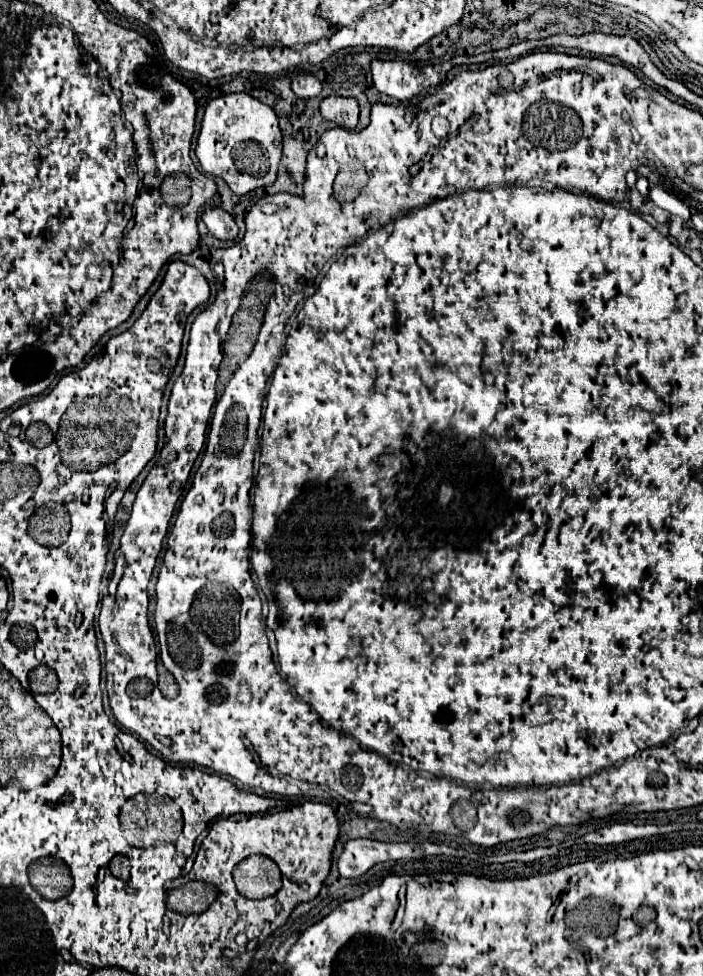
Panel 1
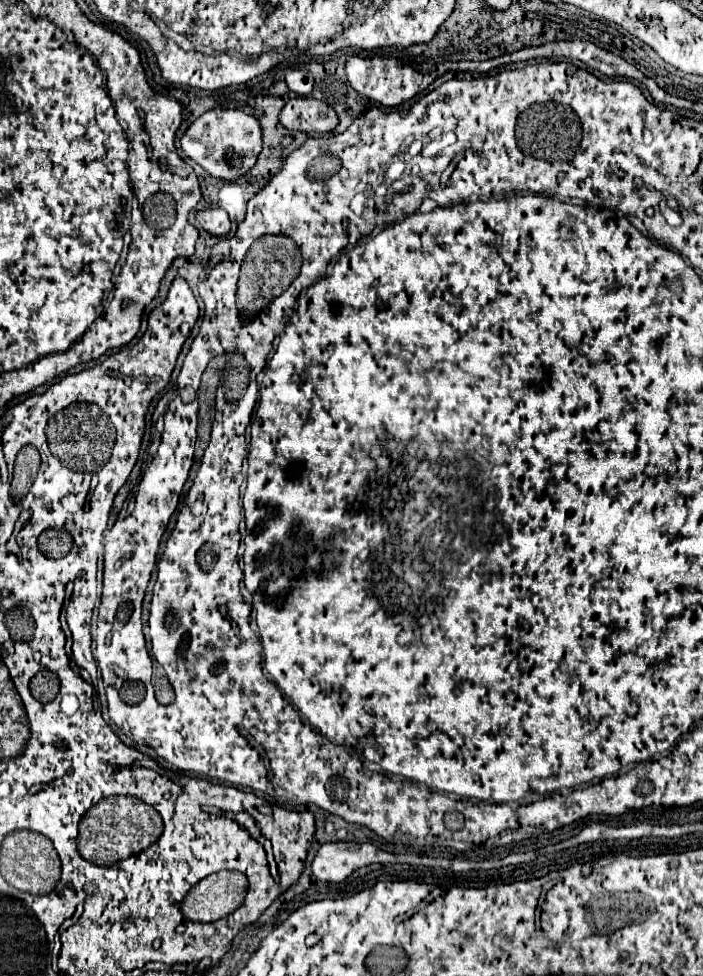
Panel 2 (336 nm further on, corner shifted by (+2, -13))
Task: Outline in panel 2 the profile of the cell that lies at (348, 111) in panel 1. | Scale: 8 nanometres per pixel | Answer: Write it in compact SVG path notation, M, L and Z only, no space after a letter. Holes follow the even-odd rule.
M298 96L298 98L290 98L284 104L280 112L280 122L288 130L326 134L338 126L338 116L334 108L322 100L310 96Z

